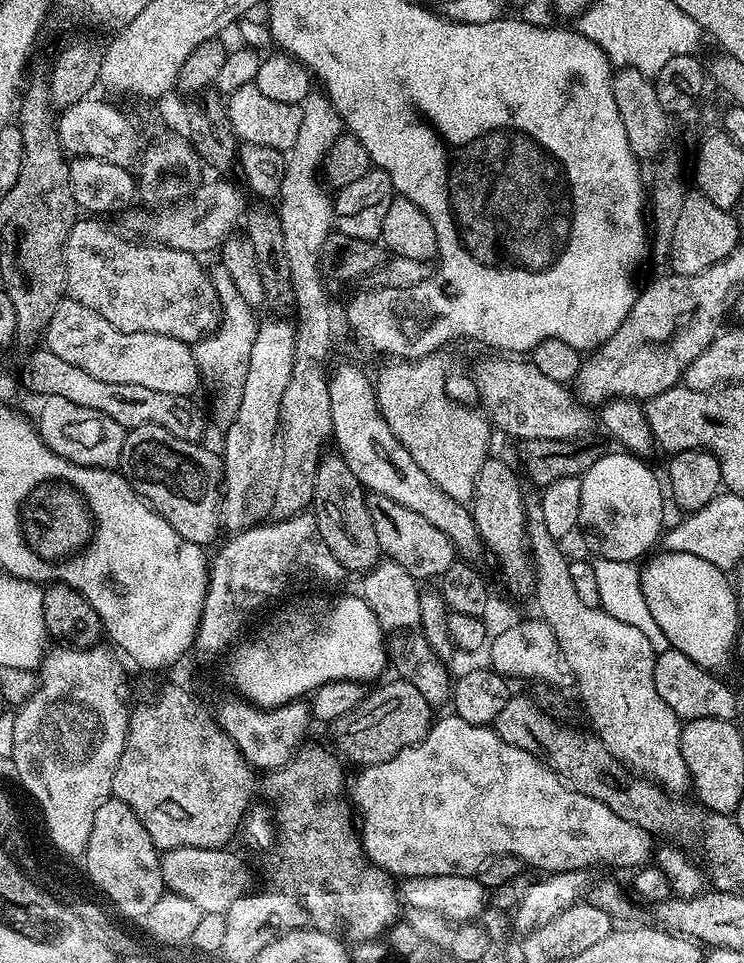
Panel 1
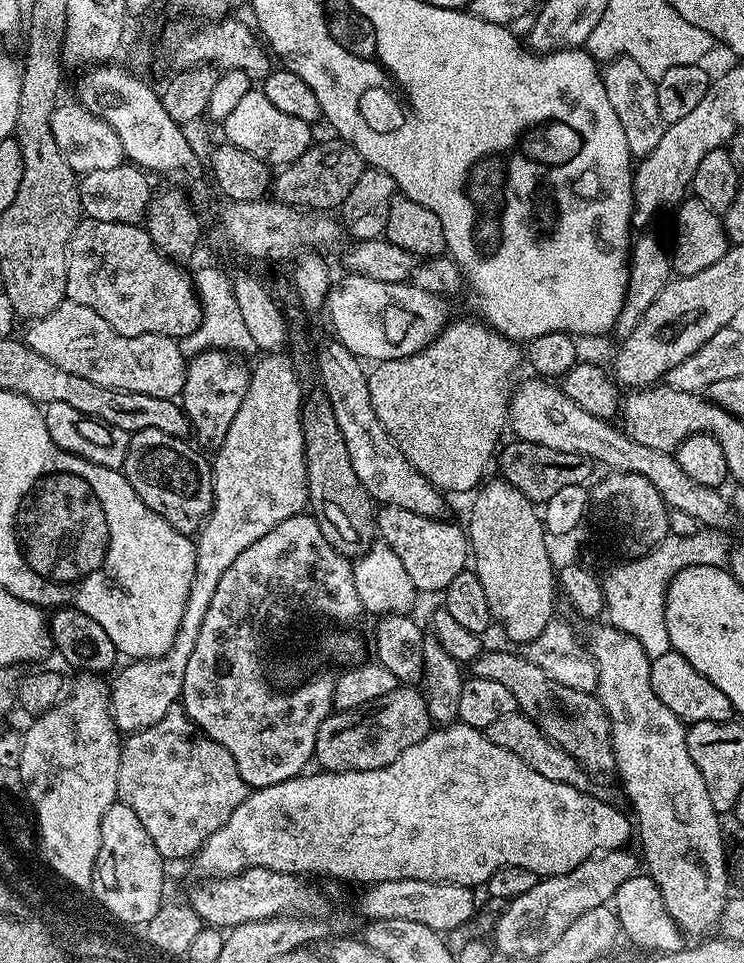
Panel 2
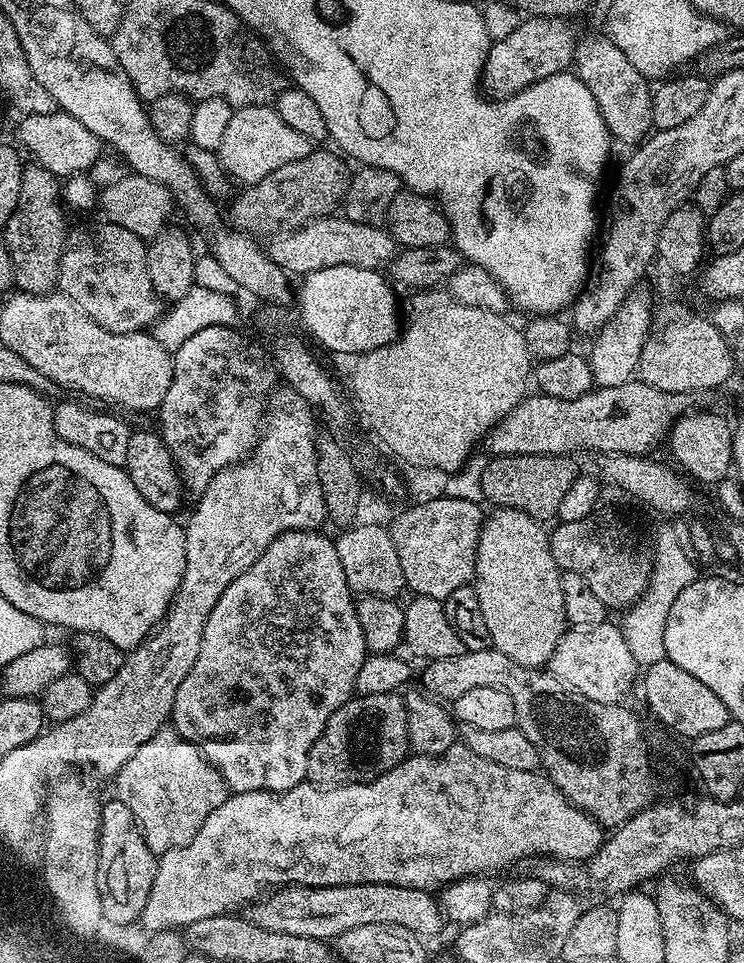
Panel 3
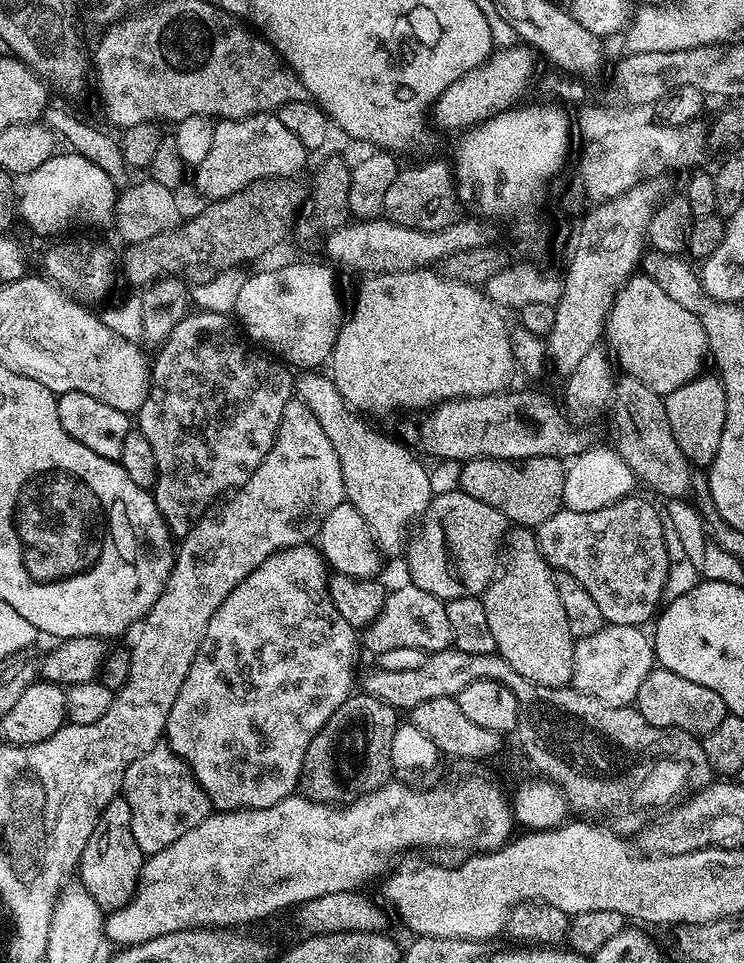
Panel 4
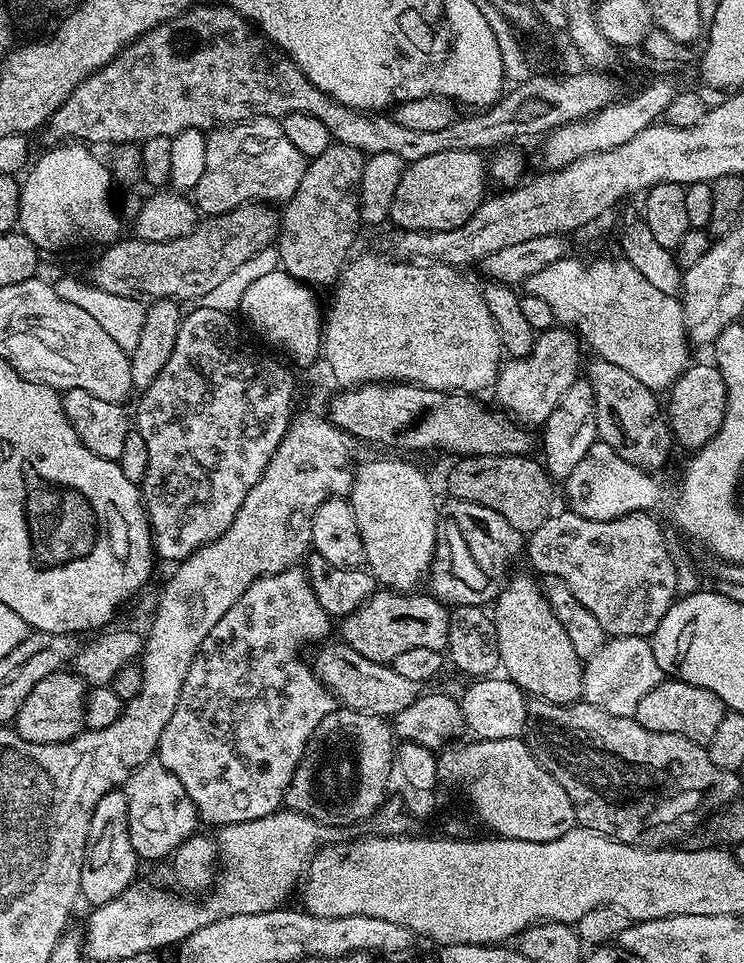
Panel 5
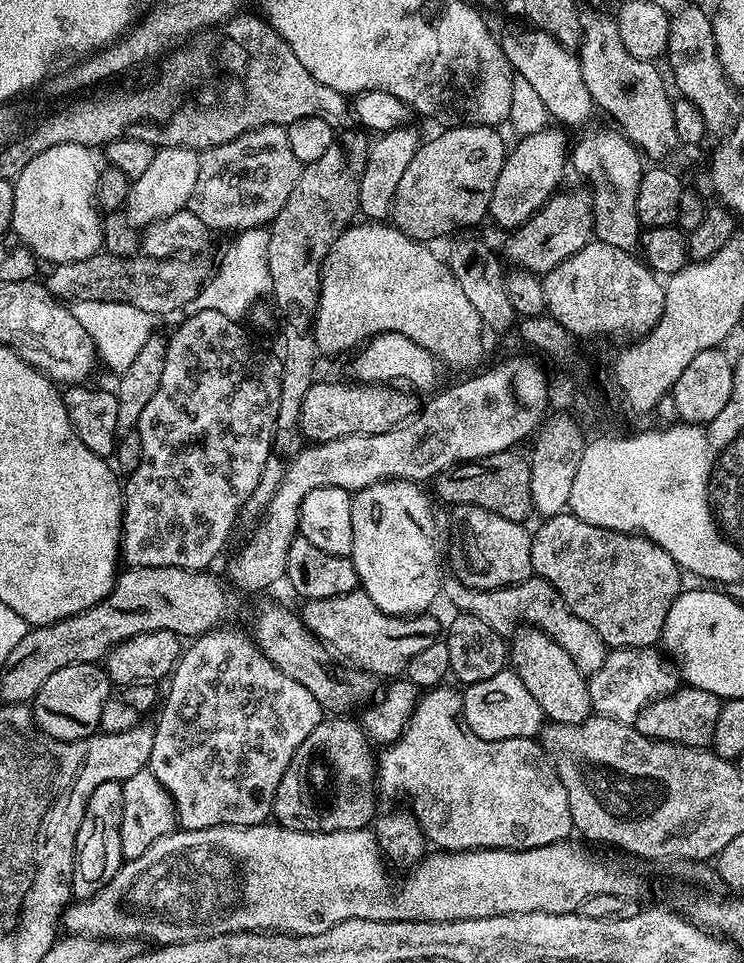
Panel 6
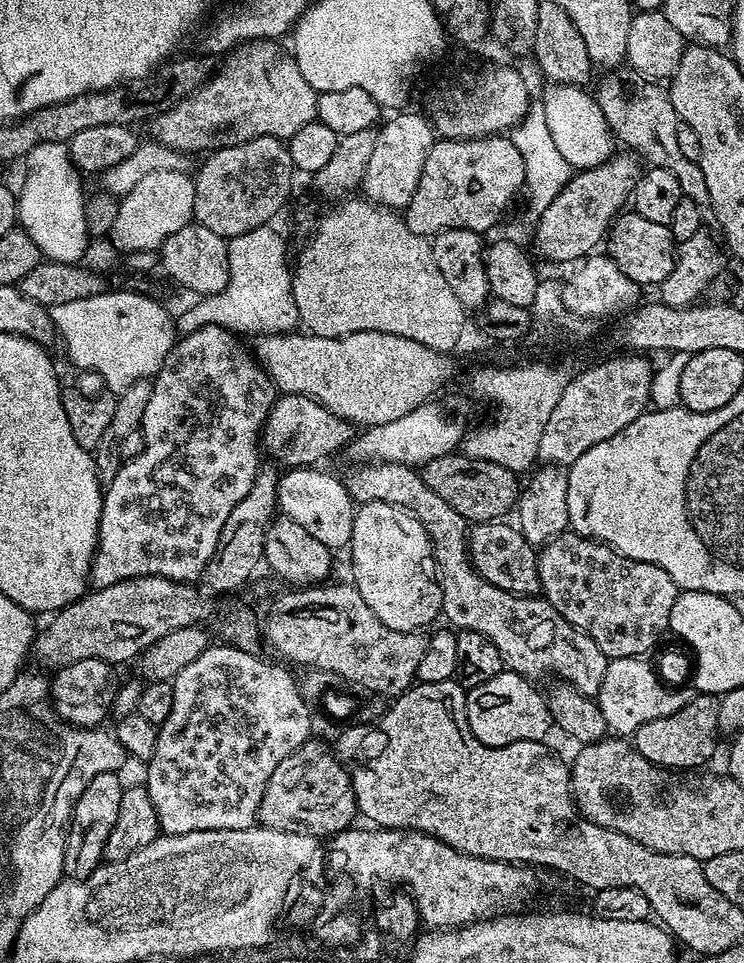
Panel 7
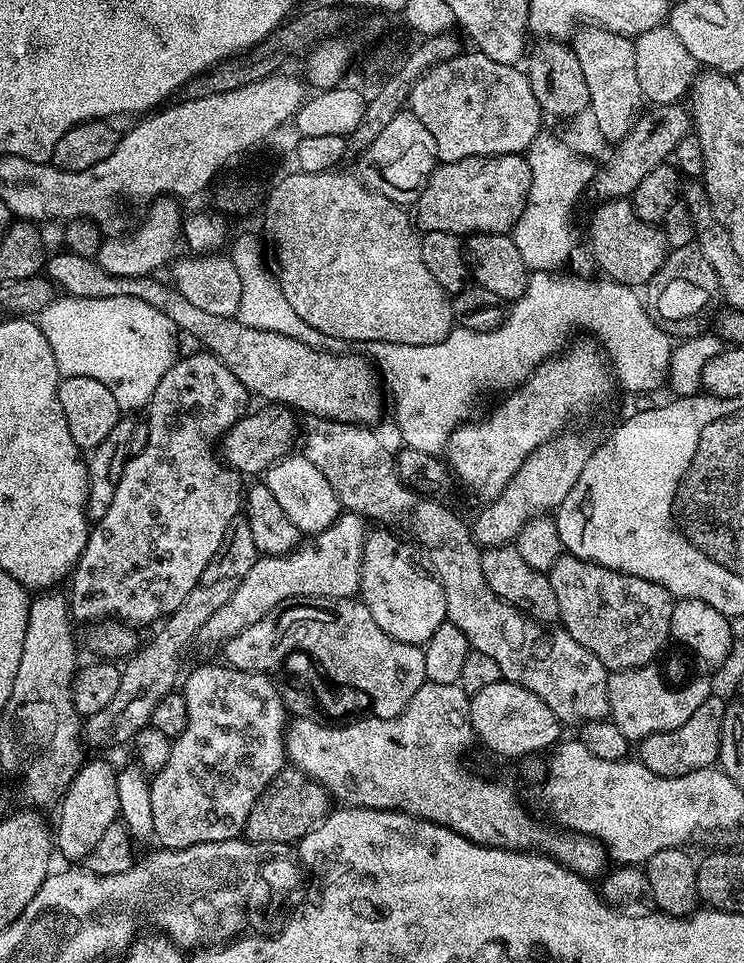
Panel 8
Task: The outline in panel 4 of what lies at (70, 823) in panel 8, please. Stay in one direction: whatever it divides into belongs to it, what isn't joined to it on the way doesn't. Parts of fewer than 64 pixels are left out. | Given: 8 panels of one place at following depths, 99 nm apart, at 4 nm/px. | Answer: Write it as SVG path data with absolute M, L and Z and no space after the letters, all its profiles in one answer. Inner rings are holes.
M117 798L111 800L102 810L98 818L98 826L94 826L94 834L86 842L86 850L80 855L78 880L85 890L98 902L101 912L107 914L125 908L136 892L136 884L140 880L140 868L146 859L138 842L134 842L134 830L130 822L130 806Z

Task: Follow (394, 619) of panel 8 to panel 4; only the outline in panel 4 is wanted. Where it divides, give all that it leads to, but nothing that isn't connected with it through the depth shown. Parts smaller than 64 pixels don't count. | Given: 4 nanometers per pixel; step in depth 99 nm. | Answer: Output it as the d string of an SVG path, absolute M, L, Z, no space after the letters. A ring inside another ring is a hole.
M320 370L301 371L294 380L295 399L301 400L310 410L310 414L318 418L318 426L322 426L326 438L330 438L330 446L334 446L334 454L338 454L338 466L342 466L342 482L347 503L353 504L358 514L366 518L372 530L372 536L375 537L381 549L385 553L392 552L400 543L400 547L405 543L409 535L408 524L415 525L424 515L428 503L432 501L434 495L432 480L428 477L423 462L406 445L391 440L386 433L379 432L376 428L371 428L364 421L367 419L355 408L350 407L346 398L342 398L338 386L334 386L331 375L324 373L323 376L322 373L323 371Z

